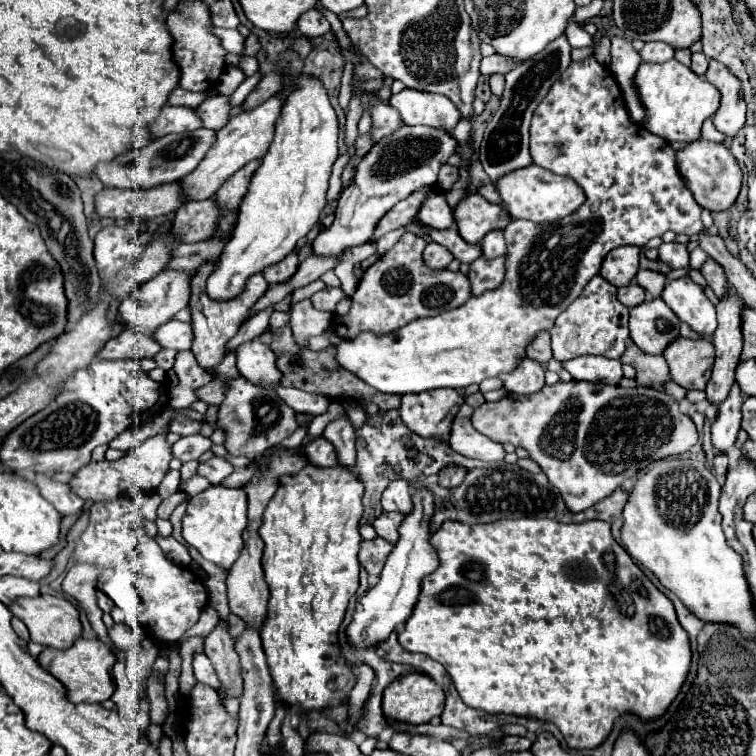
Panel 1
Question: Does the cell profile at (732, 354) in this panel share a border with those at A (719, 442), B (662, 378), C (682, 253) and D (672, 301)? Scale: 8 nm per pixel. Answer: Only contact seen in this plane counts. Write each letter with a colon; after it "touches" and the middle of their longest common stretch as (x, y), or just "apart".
A: touches (726, 394)
B: apart
C: apart
D: touches (717, 322)

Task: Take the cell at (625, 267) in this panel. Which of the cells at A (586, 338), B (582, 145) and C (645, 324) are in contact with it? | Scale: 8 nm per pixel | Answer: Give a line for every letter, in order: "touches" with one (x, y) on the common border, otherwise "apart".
A: touches (608, 281)
B: touches (613, 249)
C: apart

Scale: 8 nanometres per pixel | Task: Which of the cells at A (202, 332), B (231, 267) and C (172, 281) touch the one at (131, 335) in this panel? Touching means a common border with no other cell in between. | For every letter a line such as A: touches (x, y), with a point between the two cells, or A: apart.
A: apart
B: apart
C: touches (138, 329)

